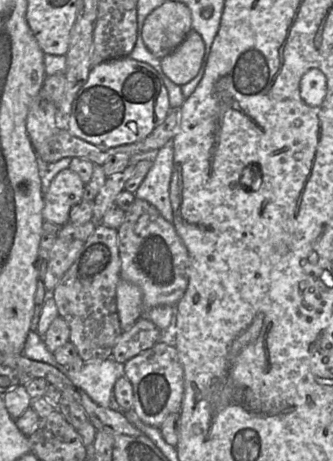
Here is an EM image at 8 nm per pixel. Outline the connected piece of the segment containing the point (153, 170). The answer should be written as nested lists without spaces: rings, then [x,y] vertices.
[[[172,145],[161,147],[155,153],[149,172],[134,193],[137,199],[145,200],[153,205],[168,221],[172,221],[169,190],[173,173],[173,156]]]

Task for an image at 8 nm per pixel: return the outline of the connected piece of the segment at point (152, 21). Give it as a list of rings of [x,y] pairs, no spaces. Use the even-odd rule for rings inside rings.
[[[166,1],[144,20],[141,38],[157,58],[174,51],[192,29],[190,9],[179,1]]]

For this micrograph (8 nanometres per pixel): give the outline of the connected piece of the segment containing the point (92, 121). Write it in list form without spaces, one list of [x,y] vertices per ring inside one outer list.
[[[129,57],[118,58],[92,67],[86,83],[75,96],[65,130],[95,146],[117,147],[145,139],[170,110],[167,89],[151,66]]]

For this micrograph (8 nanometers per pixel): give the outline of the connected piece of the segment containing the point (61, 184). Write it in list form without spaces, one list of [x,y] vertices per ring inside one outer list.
[[[61,170],[44,193],[42,215],[45,221],[64,226],[72,208],[82,201],[85,184],[77,173]]]

